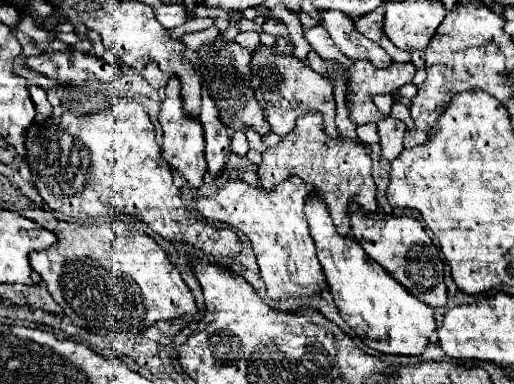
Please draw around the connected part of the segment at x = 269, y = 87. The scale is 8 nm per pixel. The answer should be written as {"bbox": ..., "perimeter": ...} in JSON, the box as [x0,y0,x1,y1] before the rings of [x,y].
{"bbox":[251,38,337,136],"perimeter":[[[277,38],[277,44],[263,46],[259,44],[251,54],[251,88],[259,100],[265,120],[271,124],[271,130],[279,136],[289,134],[295,128],[295,118],[319,110],[327,122],[327,134],[337,134],[335,126],[335,100],[333,100],[333,82],[327,76],[317,74],[307,62],[299,60],[293,54],[293,48]]]}

